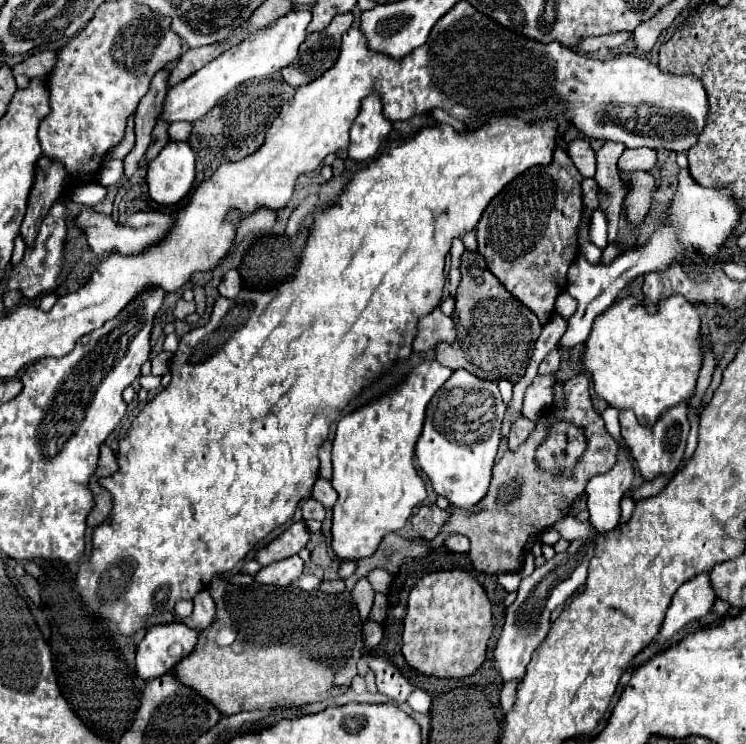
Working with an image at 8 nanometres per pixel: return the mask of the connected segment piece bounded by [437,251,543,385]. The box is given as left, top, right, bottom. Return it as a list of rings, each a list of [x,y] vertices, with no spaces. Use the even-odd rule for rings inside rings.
[[[463,253],[463,281],[455,297],[455,323],[459,327],[459,339],[451,345],[437,345],[437,361],[449,369],[465,369],[479,379],[499,381],[507,379],[513,385],[525,375],[525,369],[533,357],[535,341],[541,335],[543,325],[537,315],[519,303],[505,287],[487,271],[483,257],[475,253]]]

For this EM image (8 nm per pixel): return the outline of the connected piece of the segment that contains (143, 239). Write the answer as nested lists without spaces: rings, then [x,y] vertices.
[[[83,209],[75,217],[75,225],[79,229],[83,229],[83,233],[87,235],[87,243],[95,251],[97,257],[103,257],[113,251],[119,251],[125,255],[129,255],[133,251],[143,251],[143,247],[151,247],[151,245],[155,245],[155,241],[159,241],[163,235],[167,235],[167,231],[171,229],[171,223],[173,223],[173,215],[165,215],[159,211],[137,211],[129,217],[127,225],[113,223],[113,219],[109,215],[99,213],[95,209]]]

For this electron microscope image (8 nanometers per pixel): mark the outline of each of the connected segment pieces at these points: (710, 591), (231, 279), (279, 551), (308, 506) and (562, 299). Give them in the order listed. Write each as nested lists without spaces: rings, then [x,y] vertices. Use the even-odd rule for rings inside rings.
[[[709,571],[695,575],[691,581],[685,581],[677,589],[671,601],[671,607],[661,627],[659,643],[665,643],[667,639],[671,639],[679,629],[685,627],[685,623],[707,615],[713,609],[715,599],[717,595],[715,595],[715,589],[711,587]]]
[[[235,269],[226,273],[218,286],[220,296],[233,299],[241,290],[241,276]]]
[[[303,521],[299,523],[293,523],[287,531],[283,531],[277,539],[273,539],[269,545],[261,547],[257,553],[255,553],[255,561],[259,565],[271,565],[275,561],[281,561],[281,559],[287,559],[295,553],[299,553],[299,549],[303,549],[309,541],[309,531],[305,527]]]
[[[307,499],[303,503],[303,519],[317,519],[317,521],[323,521],[325,519],[325,509],[319,501],[315,499]]]
[[[563,292],[556,299],[555,310],[563,317],[569,319],[575,313],[577,306],[577,300],[573,299],[571,295],[567,295],[567,292]]]

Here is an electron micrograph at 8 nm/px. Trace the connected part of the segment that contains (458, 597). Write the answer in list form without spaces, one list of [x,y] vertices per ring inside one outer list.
[[[463,569],[435,571],[419,579],[409,595],[403,629],[403,657],[425,675],[467,677],[485,661],[491,631],[491,603],[477,579]]]

